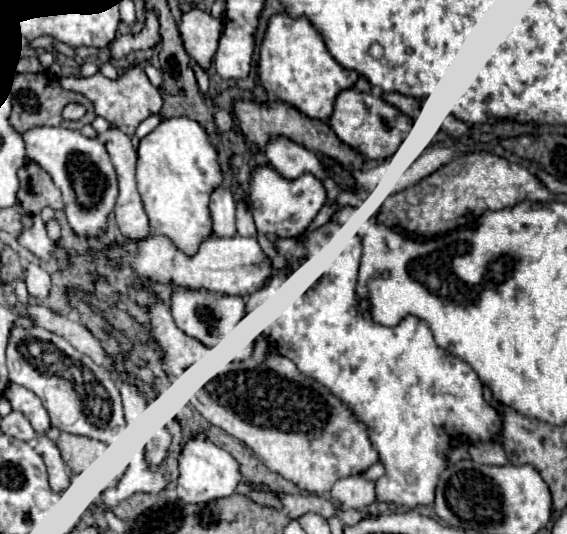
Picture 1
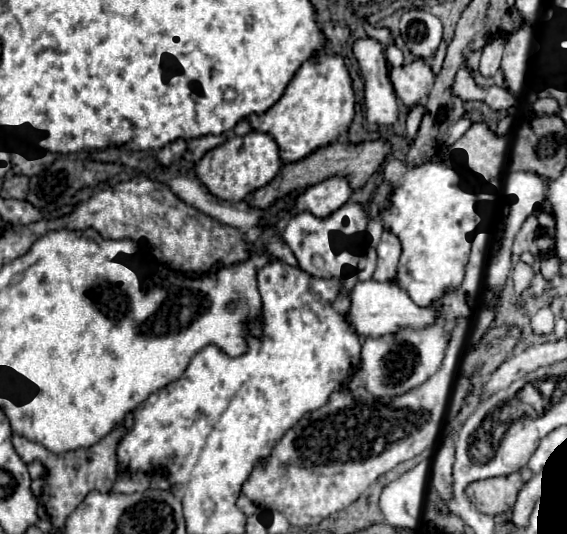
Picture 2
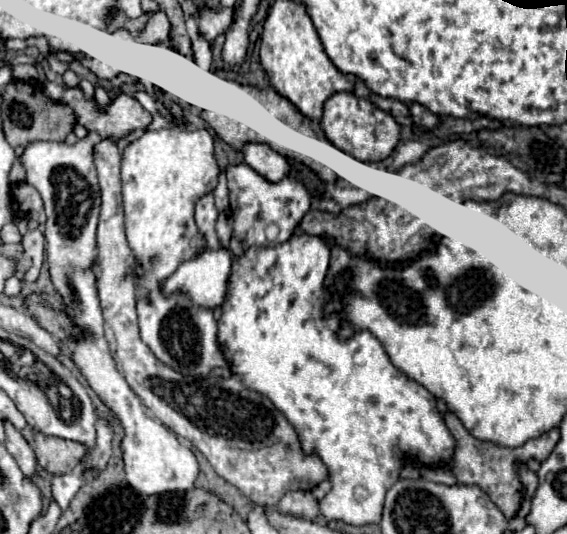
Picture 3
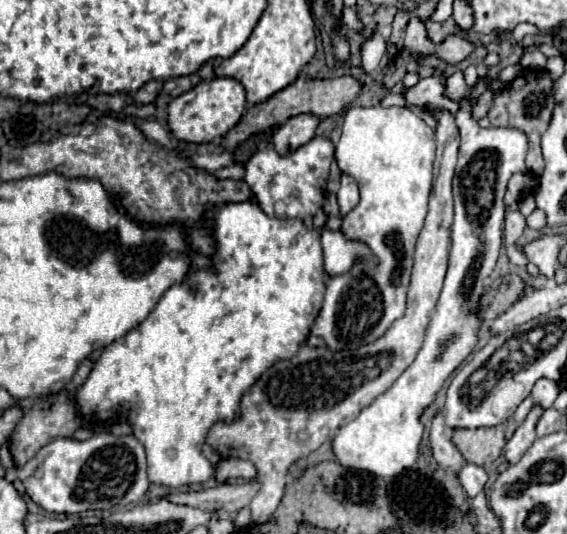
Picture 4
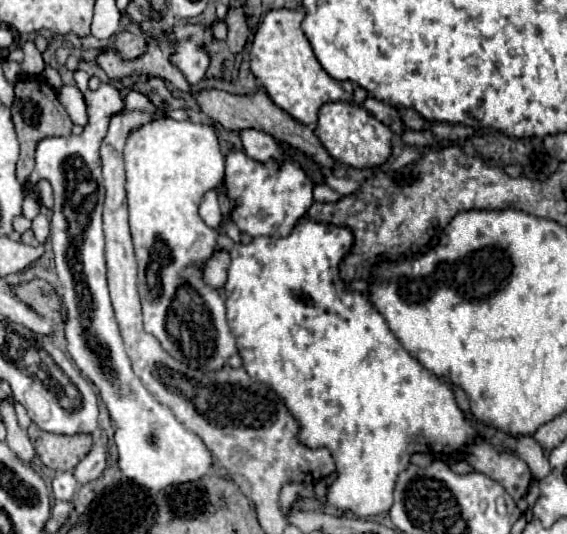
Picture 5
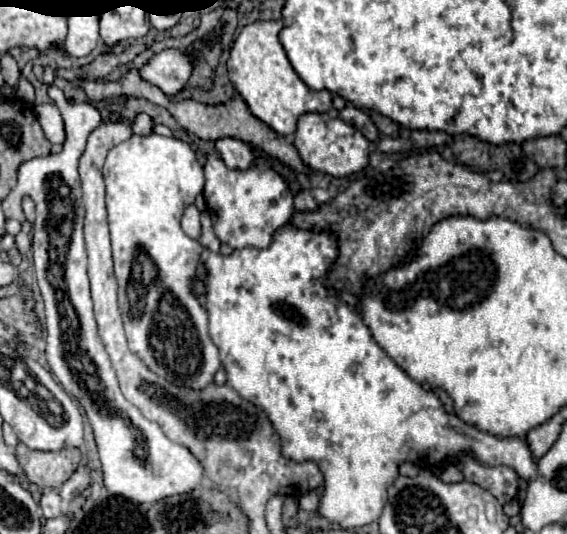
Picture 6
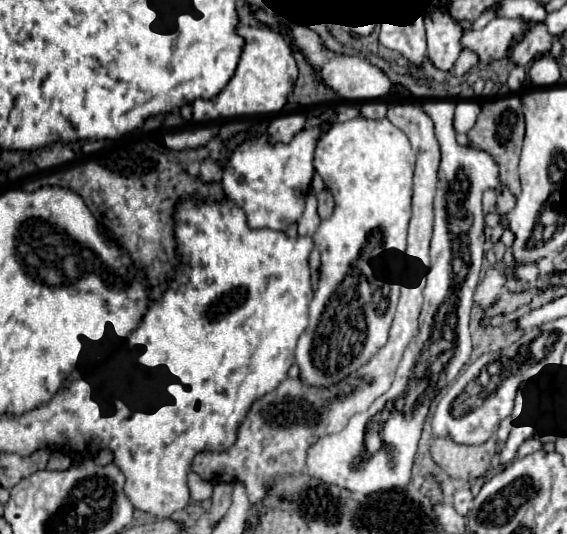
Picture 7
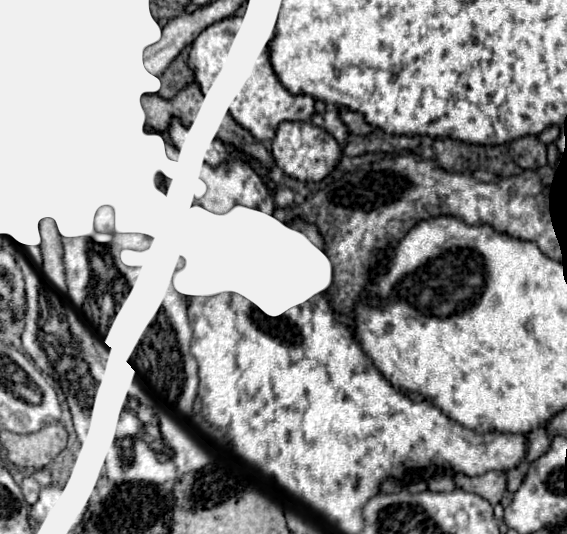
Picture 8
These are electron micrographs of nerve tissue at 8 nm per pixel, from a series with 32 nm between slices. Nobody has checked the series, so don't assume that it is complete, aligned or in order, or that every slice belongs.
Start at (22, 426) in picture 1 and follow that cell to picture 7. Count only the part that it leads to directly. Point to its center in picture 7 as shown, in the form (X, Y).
(532, 446)

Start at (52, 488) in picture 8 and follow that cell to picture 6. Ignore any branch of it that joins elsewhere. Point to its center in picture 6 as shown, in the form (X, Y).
(55, 528)

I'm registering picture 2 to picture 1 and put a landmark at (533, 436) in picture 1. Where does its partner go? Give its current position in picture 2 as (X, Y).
(86, 463)

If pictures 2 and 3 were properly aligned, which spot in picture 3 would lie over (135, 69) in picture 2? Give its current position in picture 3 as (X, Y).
(464, 40)

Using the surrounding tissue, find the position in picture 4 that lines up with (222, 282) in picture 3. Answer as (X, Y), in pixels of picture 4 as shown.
(324, 255)

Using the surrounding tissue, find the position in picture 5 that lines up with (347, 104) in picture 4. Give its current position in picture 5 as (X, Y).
(215, 120)

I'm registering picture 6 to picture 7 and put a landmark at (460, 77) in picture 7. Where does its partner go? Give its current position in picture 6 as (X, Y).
(66, 63)

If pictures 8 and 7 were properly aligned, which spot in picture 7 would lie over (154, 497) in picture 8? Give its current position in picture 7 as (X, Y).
(365, 507)

